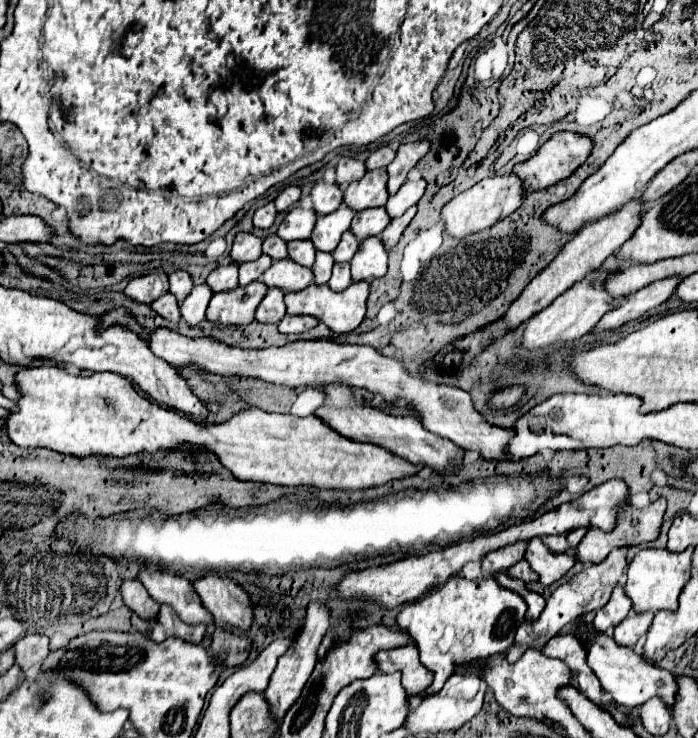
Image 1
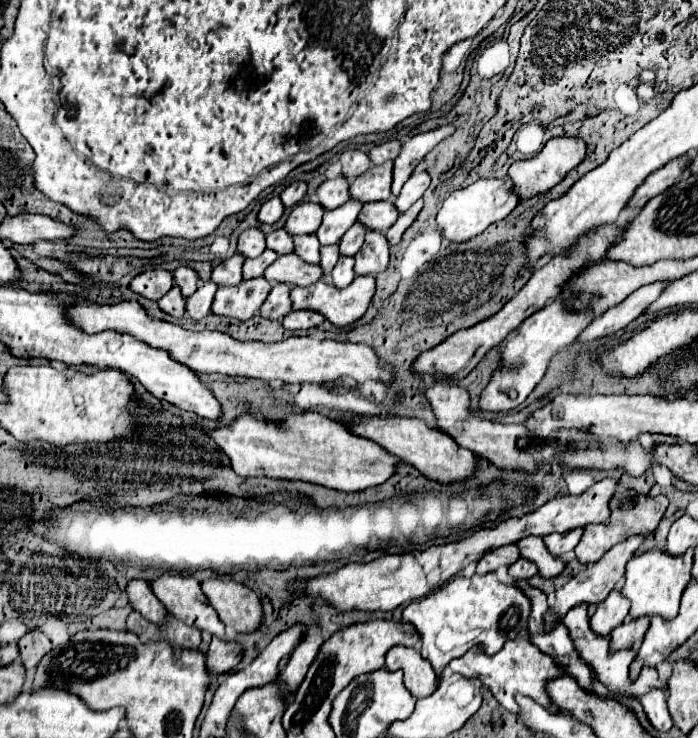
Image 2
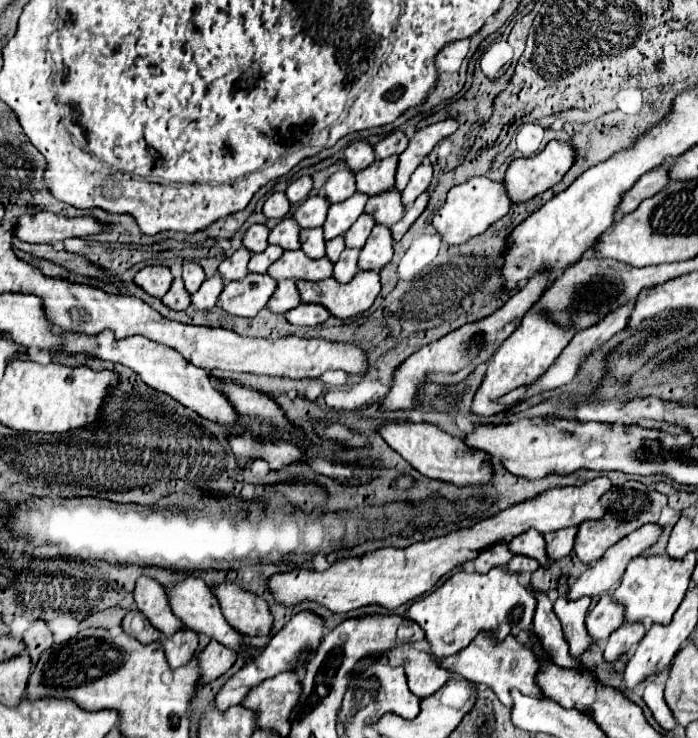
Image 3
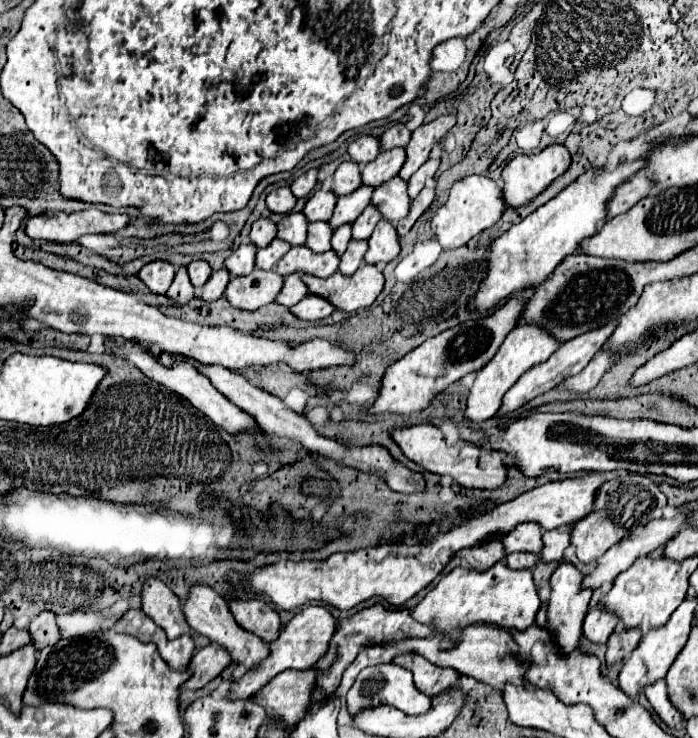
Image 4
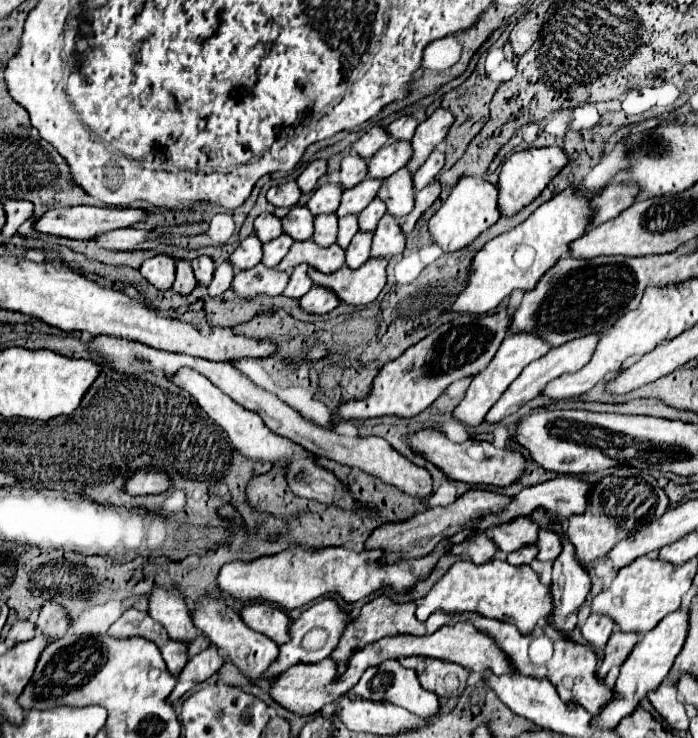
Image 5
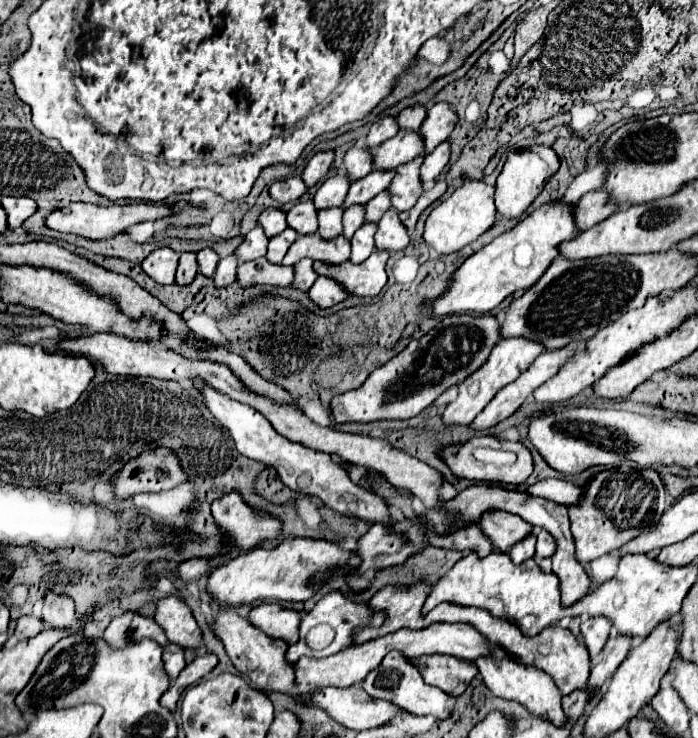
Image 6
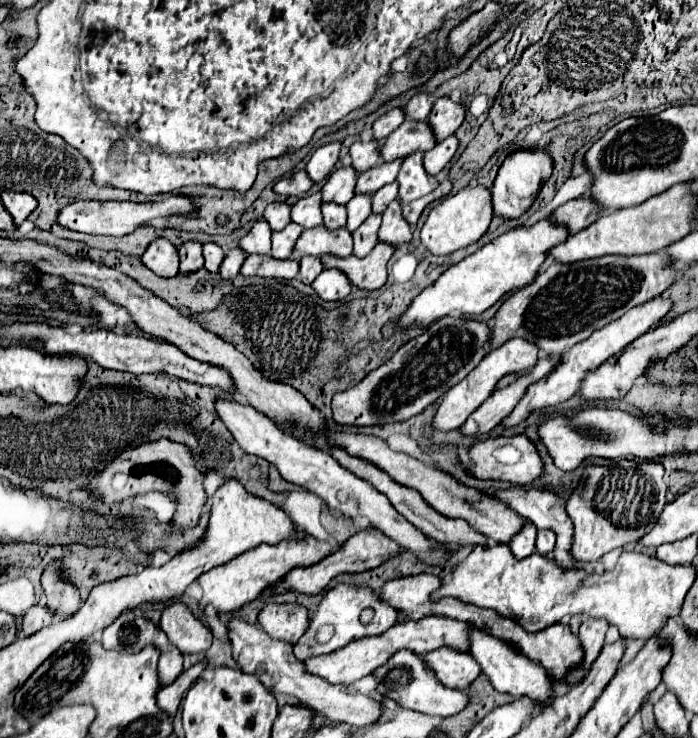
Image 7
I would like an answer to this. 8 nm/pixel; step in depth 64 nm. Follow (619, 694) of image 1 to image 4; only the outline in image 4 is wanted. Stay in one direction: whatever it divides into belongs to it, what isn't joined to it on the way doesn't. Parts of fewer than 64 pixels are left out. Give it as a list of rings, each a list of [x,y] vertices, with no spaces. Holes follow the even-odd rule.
[[[560,562],[558,568],[554,570],[552,578],[550,578],[550,600],[548,600],[548,628],[556,634],[554,638],[558,640],[560,648],[564,652],[572,652],[572,648],[578,648],[578,640],[580,640],[580,632],[582,632],[582,620],[592,596],[592,590],[582,586],[584,574],[572,564],[572,562]]]

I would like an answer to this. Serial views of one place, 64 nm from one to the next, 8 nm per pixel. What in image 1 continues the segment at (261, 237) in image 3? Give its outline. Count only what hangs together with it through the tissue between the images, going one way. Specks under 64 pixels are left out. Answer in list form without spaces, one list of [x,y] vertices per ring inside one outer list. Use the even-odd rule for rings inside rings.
[[[240,232],[234,238],[234,246],[232,246],[232,260],[242,264],[248,260],[256,260],[262,254],[262,238],[254,236],[252,232]]]

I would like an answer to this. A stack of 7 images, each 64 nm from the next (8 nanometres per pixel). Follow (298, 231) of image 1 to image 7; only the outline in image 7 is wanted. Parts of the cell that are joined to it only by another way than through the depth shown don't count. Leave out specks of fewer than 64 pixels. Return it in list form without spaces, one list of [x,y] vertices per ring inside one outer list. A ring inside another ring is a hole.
[[[340,166],[330,174],[328,182],[324,184],[322,200],[348,204],[348,200],[354,196],[356,180],[358,180],[358,172],[354,170],[354,166]]]

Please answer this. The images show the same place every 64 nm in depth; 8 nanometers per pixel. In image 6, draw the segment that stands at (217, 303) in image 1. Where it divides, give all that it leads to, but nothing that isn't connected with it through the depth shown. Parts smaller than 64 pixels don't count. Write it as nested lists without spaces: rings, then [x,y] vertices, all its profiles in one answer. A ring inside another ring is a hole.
[[[266,258],[248,260],[238,266],[238,282],[240,286],[250,284],[272,284],[272,286],[288,286],[294,280],[294,266],[272,264]]]

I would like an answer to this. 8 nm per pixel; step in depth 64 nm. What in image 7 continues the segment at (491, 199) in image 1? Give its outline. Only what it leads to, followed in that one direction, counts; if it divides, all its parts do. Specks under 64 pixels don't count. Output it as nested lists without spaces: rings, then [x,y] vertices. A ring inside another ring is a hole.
[[[474,186],[468,190],[460,190],[454,196],[446,196],[440,200],[428,214],[428,220],[422,226],[422,244],[426,250],[434,256],[450,254],[454,250],[466,248],[474,244],[490,226],[492,220],[492,202],[490,202],[490,190],[484,186]]]

